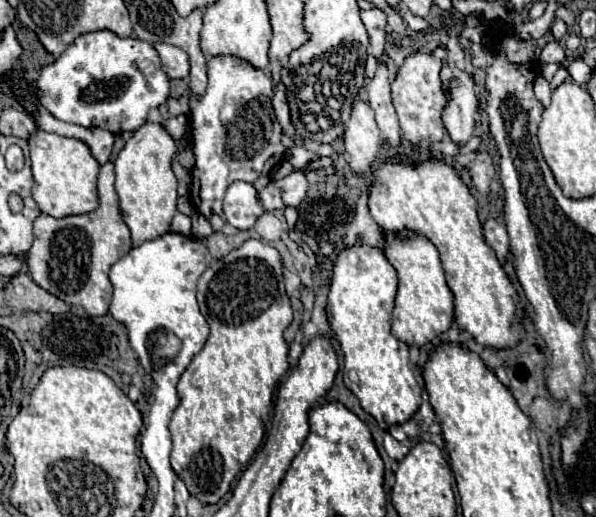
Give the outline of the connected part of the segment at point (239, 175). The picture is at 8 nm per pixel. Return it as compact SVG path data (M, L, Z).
M232 54L208 58L206 92L190 98L190 134L196 158L190 198L202 216L210 218L212 214L222 214L222 200L232 182L254 182L262 174L272 174L282 162L286 146L280 140L280 124L274 116L272 94L274 80L266 70Z

